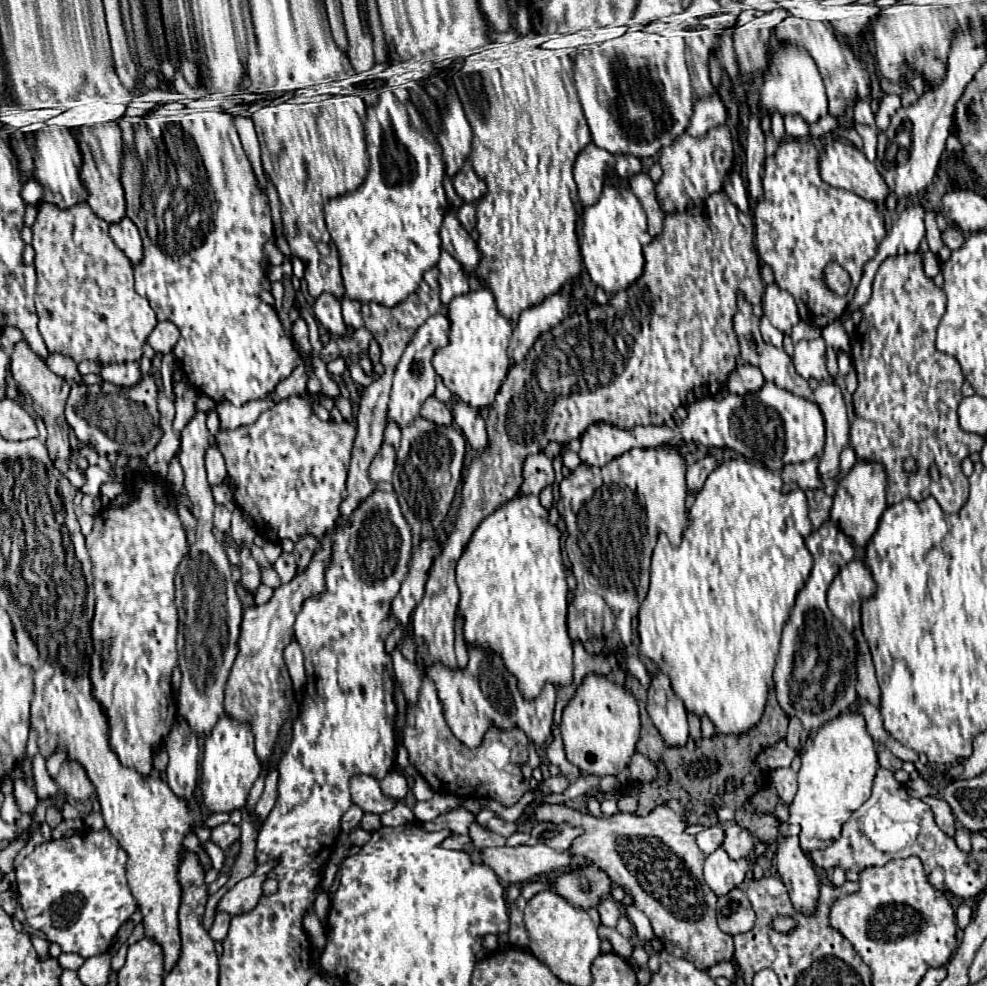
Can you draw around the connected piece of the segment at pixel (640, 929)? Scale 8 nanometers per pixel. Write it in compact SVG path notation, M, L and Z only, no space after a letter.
M630 906L630 908L626 908L626 914L628 914L630 922L634 924L636 934L638 934L642 940L652 940L652 938L654 938L654 932L652 932L652 928L650 928L650 924L648 924L648 918L646 918L638 908Z

